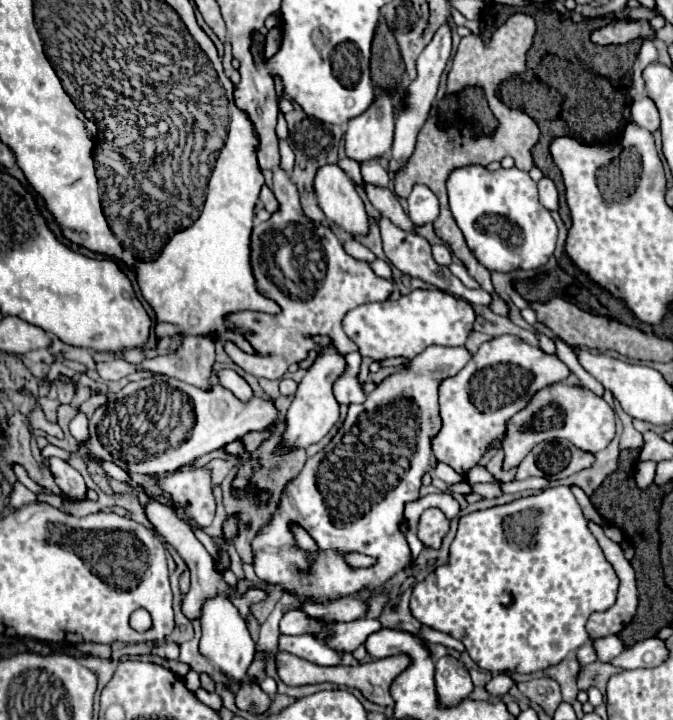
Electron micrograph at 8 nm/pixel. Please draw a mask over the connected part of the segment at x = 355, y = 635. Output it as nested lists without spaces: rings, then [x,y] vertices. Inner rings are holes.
[[[362,618],[356,622],[334,622],[330,624],[330,646],[342,654],[354,652],[360,644],[366,642],[366,638],[374,632],[382,630],[380,620]]]

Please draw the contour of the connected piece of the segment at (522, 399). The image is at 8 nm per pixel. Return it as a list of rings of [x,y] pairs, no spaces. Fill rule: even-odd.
[[[500,336],[484,342],[462,370],[440,386],[442,428],[432,440],[434,456],[456,472],[466,474],[492,442],[506,432],[508,418],[520,412],[538,390],[568,376],[570,368],[556,354],[546,354],[518,336]]]

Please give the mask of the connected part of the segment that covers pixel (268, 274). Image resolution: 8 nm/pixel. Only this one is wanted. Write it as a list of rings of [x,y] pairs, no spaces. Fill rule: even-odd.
[[[280,166],[274,170],[274,194],[280,202],[278,212],[272,214],[268,222],[256,224],[252,230],[252,268],[258,290],[280,304],[280,314],[250,314],[240,312],[232,316],[232,324],[250,328],[254,334],[246,334],[256,354],[246,354],[232,342],[224,342],[228,356],[248,374],[256,378],[280,380],[290,364],[298,364],[308,358],[308,352],[326,350],[324,344],[316,342],[314,336],[328,336],[330,346],[346,356],[356,348],[356,344],[344,334],[342,318],[348,310],[366,302],[384,302],[394,292],[390,280],[378,278],[368,262],[352,258],[342,242],[334,236],[330,228],[312,222],[304,216],[300,208],[298,188],[292,184],[290,174]],[[280,248],[288,250],[288,258],[278,258]]]

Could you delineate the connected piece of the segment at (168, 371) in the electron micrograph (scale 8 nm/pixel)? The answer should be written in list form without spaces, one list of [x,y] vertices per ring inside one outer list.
[[[188,338],[186,348],[184,342],[178,350],[168,352],[164,356],[144,358],[140,368],[146,368],[154,374],[164,374],[178,378],[196,388],[210,388],[210,374],[214,366],[214,342],[210,338]]]

